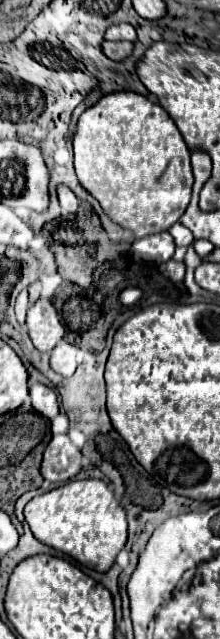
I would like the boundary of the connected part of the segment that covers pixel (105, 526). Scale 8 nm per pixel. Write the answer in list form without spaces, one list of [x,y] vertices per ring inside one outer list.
[[[99,479],[69,481],[49,493],[33,497],[25,505],[25,521],[41,543],[71,555],[81,565],[99,573],[111,569],[117,553],[127,543],[125,509],[121,509],[113,491]]]

